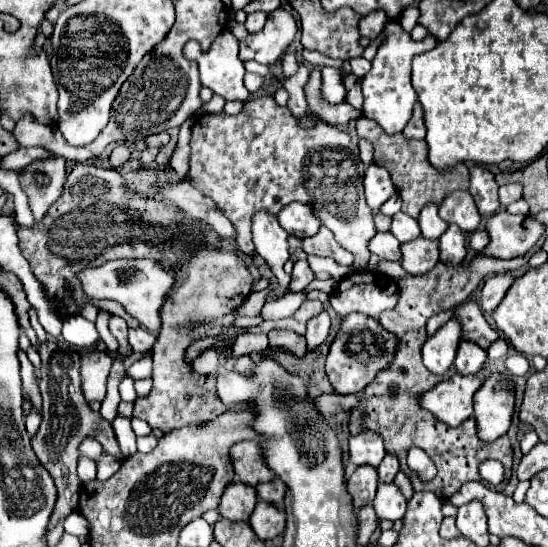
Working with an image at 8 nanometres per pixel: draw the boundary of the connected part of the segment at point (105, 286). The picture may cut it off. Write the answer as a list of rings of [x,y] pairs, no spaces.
[[[116,259],[100,267],[84,269],[78,275],[82,291],[90,299],[112,299],[118,301],[134,319],[140,321],[146,329],[160,329],[158,309],[164,303],[168,289],[174,285],[174,277],[154,259]]]

